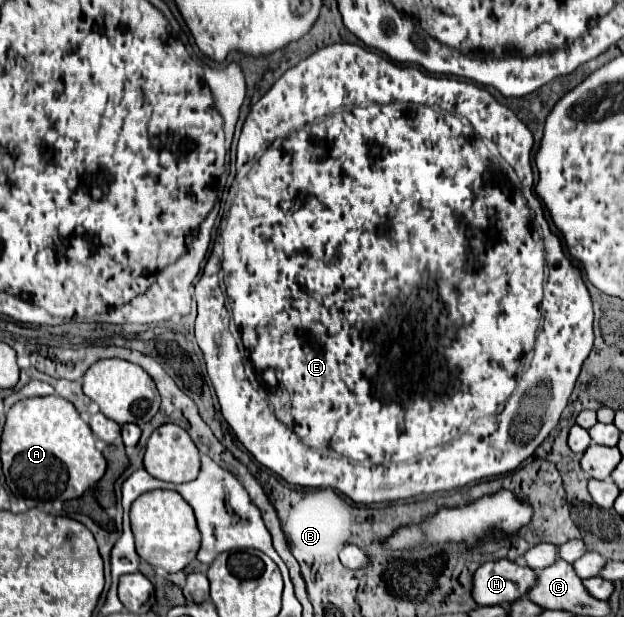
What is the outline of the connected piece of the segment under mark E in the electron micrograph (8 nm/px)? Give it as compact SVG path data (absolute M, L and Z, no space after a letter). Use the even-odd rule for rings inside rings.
M334 43L302 59L250 109L236 154L236 170L238 176L243 177L238 181L238 193L226 217L228 229L222 233L226 290L219 284L221 255L213 250L204 275L196 283L196 341L204 353L208 377L226 423L260 465L268 467L290 485L330 487L354 503L396 503L418 495L462 489L472 481L510 473L550 435L568 405L580 367L592 351L594 311L580 269L566 257L560 237L550 229L542 213L542 203L534 193L530 165L532 147L534 137L530 129L486 89L452 77L428 75L418 67L392 63L352 43ZM258 146L270 147L270 151L262 151L254 162L247 162L247 147L251 153L253 149L257 151Z

